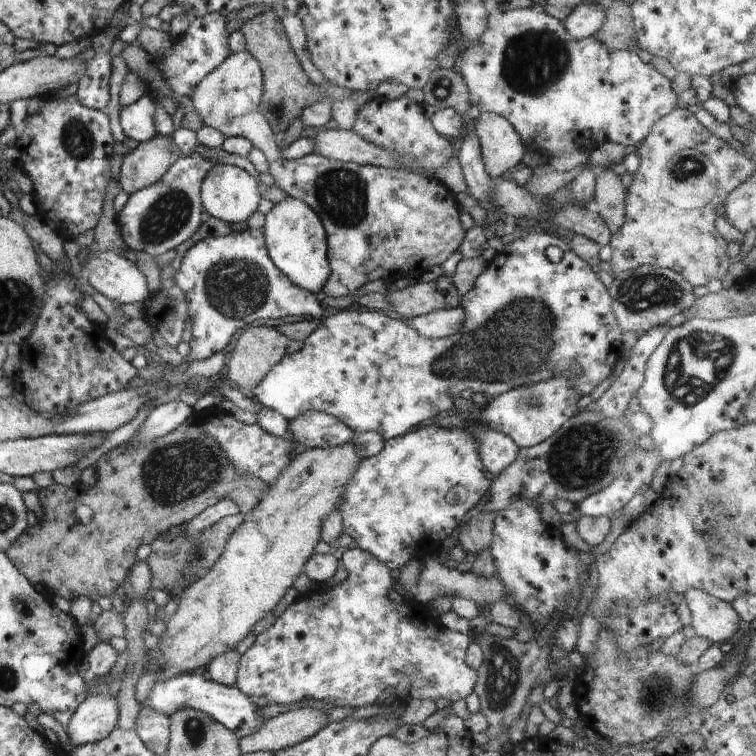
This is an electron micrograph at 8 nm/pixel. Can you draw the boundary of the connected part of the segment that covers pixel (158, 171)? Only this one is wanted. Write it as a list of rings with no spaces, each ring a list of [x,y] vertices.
[[[156,136],[132,145],[128,154],[118,161],[117,175],[122,190],[134,194],[155,182],[158,182],[175,159],[170,150],[170,142],[165,136]]]

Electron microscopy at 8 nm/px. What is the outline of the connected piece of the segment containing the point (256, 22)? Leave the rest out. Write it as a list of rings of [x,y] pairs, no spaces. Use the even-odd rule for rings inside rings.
[[[274,10],[260,13],[259,15],[246,20],[240,28],[244,34],[246,50],[254,56],[256,62],[263,70],[263,93],[260,101],[260,112],[271,126],[273,132],[285,132],[288,127],[300,118],[302,110],[316,102],[333,103],[334,100],[346,100],[352,98],[350,90],[342,90],[340,86],[326,81],[322,86],[316,86],[310,82],[306,72],[296,54],[292,50],[290,41],[284,30],[283,22]]]

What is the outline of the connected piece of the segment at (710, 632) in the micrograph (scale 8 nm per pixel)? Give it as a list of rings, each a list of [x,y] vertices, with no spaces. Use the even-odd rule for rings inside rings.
[[[688,588],[684,596],[693,618],[693,628],[700,638],[711,644],[722,644],[737,632],[740,618],[731,603],[710,596],[700,588]]]

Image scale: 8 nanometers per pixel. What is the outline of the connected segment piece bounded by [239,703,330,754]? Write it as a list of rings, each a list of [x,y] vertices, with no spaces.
[[[325,703],[321,709],[296,708],[264,720],[260,730],[239,739],[241,752],[243,754],[252,754],[260,750],[276,752],[308,740],[329,722],[329,714],[326,712],[328,707],[330,705]]]

